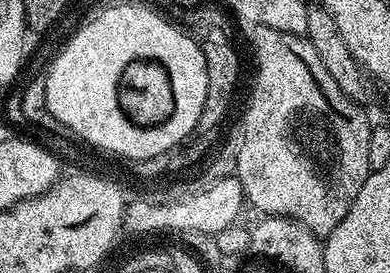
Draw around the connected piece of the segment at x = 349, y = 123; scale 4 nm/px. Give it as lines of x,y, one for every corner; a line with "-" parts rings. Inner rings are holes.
261,25
251,31
254,32
249,32
248,38
250,43
257,44
261,74
253,107
246,116
236,178
242,186
245,202
262,211
258,213
266,217
282,215
286,219
294,219
312,234
325,237
340,225
340,221
344,221
348,209
352,209
352,201
356,201
356,193
360,193
371,173
368,141
372,122
355,100
340,93
336,81
332,81
320,57
316,57
316,49
312,49
309,39

